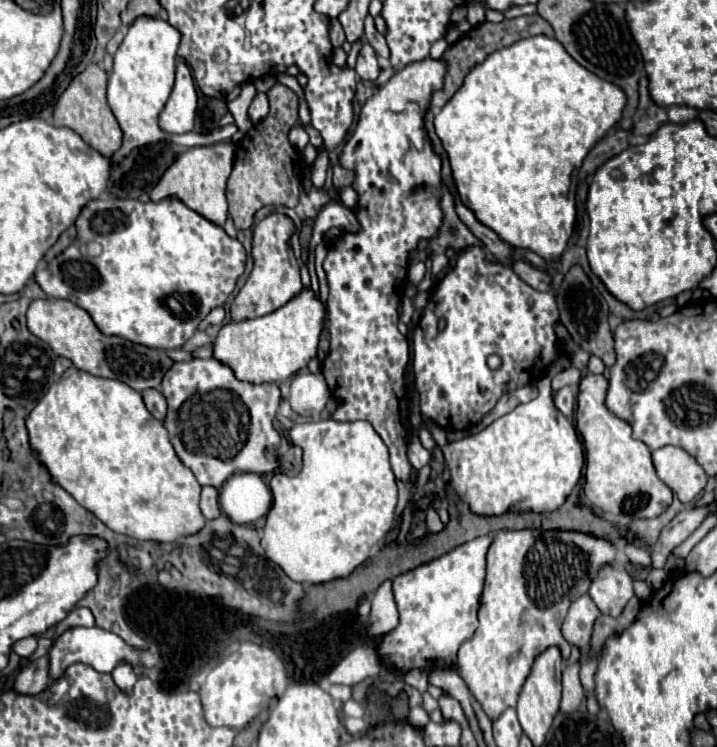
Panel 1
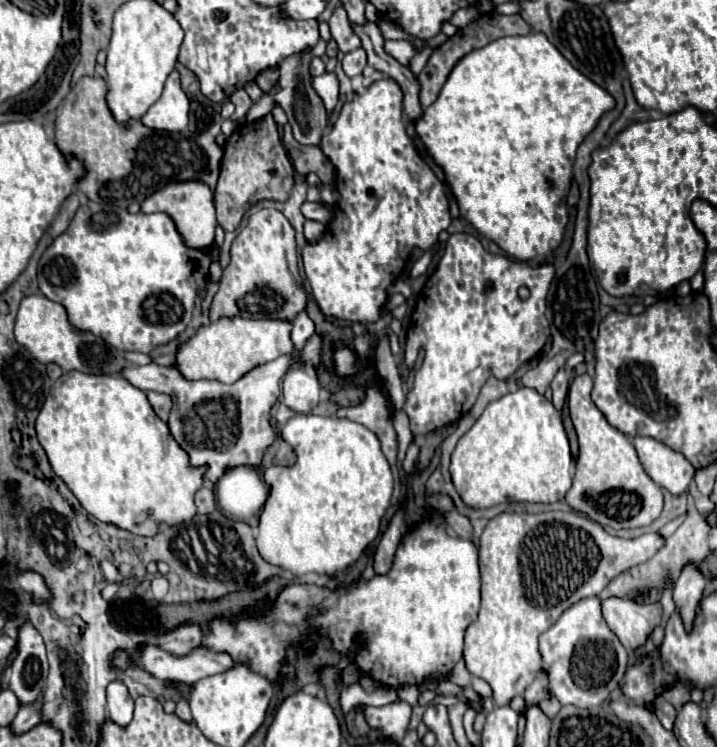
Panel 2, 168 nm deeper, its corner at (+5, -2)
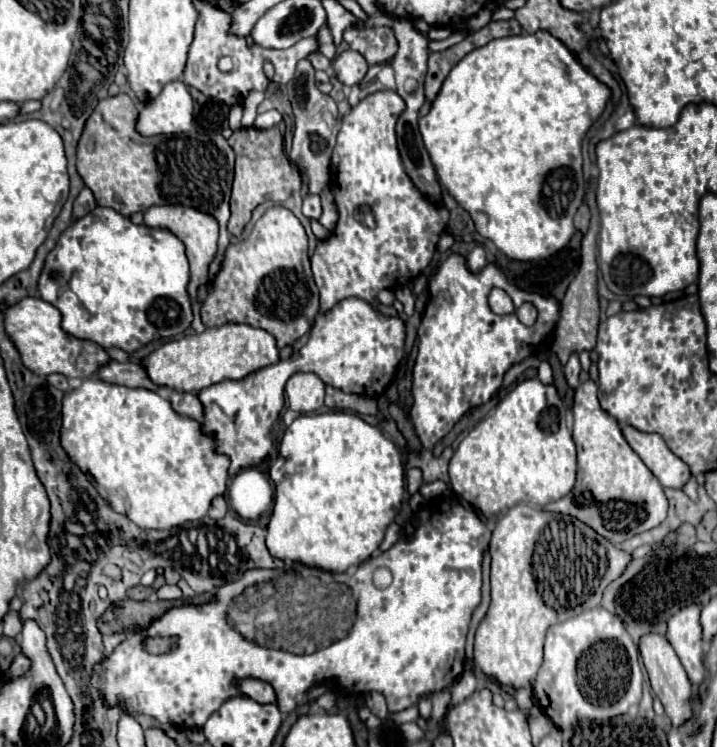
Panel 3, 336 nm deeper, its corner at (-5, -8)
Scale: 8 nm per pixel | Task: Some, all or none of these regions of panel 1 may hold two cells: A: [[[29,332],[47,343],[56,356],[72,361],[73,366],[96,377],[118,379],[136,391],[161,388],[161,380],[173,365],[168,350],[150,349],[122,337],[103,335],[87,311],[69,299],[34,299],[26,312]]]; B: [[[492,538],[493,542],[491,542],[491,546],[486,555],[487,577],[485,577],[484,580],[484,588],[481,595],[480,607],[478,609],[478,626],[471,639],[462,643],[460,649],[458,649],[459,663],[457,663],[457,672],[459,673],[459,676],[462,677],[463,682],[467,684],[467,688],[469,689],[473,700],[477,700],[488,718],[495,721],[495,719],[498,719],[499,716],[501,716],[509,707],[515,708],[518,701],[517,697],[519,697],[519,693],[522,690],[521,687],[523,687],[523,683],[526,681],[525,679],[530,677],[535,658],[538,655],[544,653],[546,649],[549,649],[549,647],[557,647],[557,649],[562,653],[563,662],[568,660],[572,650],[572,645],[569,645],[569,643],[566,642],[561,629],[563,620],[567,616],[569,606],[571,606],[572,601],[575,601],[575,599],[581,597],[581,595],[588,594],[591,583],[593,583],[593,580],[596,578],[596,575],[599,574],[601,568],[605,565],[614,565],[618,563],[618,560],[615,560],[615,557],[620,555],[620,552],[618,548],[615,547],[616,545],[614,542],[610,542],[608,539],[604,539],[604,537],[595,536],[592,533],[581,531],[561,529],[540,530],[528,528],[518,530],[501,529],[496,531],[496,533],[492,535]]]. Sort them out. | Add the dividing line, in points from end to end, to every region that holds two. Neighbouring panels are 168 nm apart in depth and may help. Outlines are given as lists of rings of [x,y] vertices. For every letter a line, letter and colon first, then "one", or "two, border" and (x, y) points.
A: one
B: one

